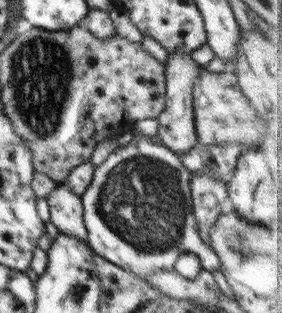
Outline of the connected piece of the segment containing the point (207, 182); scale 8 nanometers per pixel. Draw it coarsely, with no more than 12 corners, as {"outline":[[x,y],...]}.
{"outline":[[191,175],[191,197],[199,236],[210,231],[228,199],[227,183]]}

